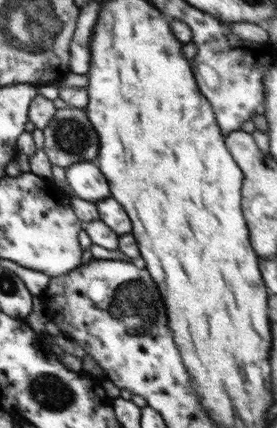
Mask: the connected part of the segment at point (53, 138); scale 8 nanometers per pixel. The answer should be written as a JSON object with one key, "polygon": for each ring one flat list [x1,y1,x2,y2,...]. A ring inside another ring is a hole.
{"polygon":[[68,106,57,110,43,129,45,155,52,164,64,169,77,162,95,161,99,153,95,131,85,109]]}

